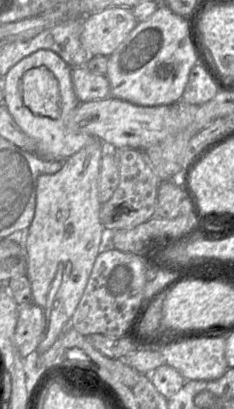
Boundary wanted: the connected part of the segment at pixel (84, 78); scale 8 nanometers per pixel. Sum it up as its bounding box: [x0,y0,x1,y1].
[72,66,110,102]

